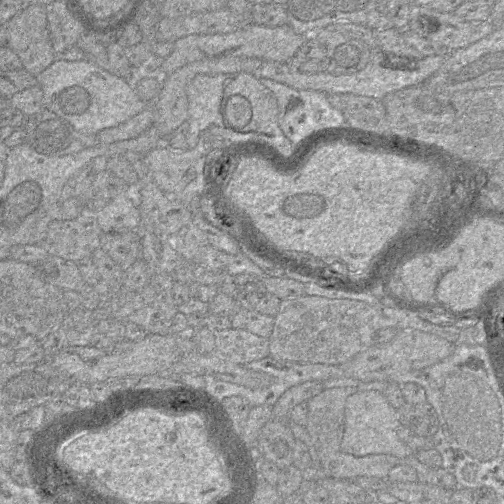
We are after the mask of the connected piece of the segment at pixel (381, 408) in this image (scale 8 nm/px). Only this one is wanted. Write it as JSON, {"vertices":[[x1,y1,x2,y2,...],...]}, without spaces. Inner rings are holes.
{"vertices":[[359,390,351,394,346,400,341,449,354,456,389,454,399,458,408,457,413,454,413,450,398,437,399,424,397,409,389,403,382,392]]}

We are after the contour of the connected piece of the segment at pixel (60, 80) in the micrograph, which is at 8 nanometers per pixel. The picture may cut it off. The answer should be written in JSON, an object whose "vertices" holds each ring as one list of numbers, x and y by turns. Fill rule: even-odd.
{"vertices":[[55,59,36,79,44,96,44,109,66,120,77,132,86,135,97,135,105,129,116,127,147,106,138,97,133,81,112,74,88,59]]}

